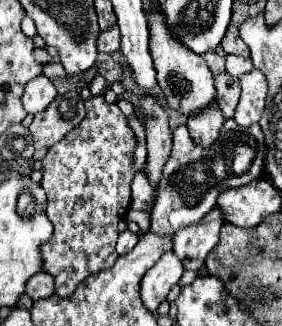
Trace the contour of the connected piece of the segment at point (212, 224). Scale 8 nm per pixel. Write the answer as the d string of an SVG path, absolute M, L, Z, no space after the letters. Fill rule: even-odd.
M213 209L197 225L179 229L173 235L173 253L181 259L185 269L199 271L205 265L205 257L219 241L219 229L223 223L219 209Z

